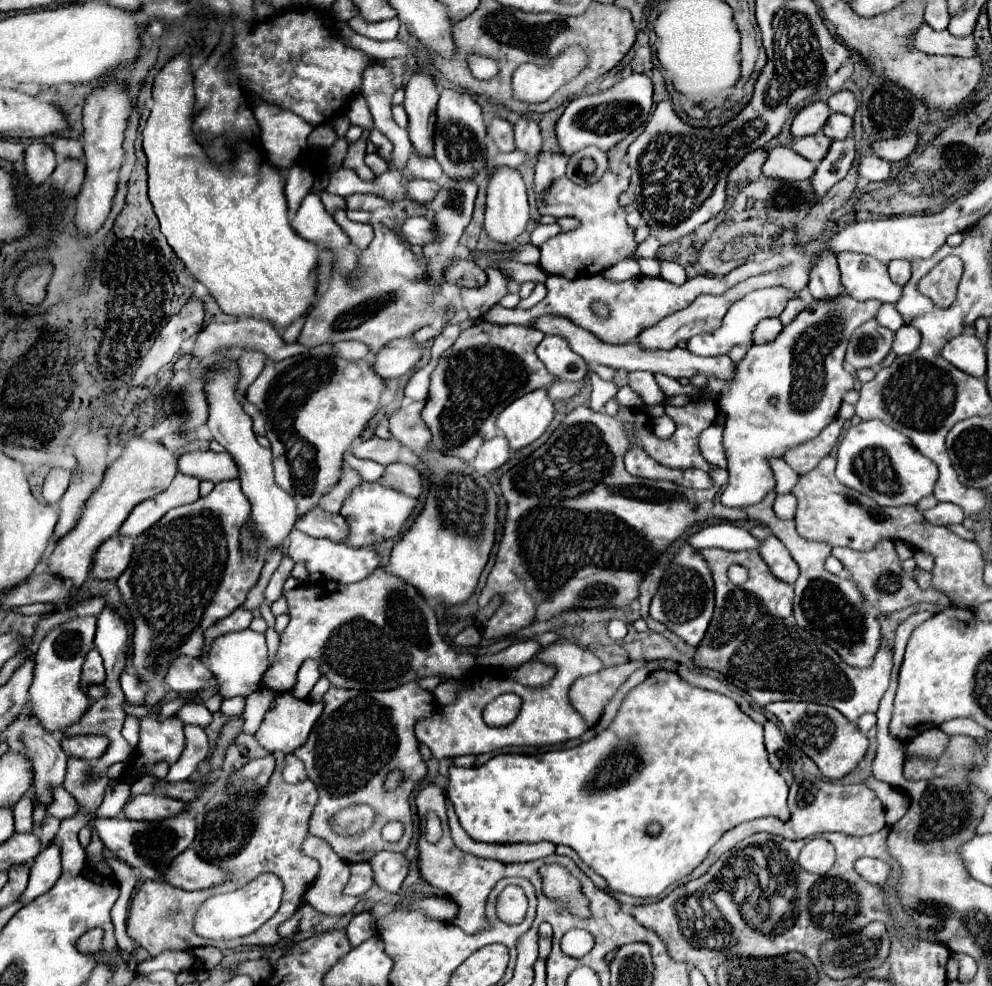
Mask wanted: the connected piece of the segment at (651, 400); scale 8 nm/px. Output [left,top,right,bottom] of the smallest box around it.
[628,372,664,404]

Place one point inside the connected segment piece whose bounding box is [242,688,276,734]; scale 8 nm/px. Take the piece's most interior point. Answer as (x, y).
(256, 704)

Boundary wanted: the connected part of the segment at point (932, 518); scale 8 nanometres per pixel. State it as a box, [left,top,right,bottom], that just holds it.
[924,504,964,524]

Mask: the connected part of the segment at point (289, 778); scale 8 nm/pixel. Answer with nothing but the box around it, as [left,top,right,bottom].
[282,754,306,782]

